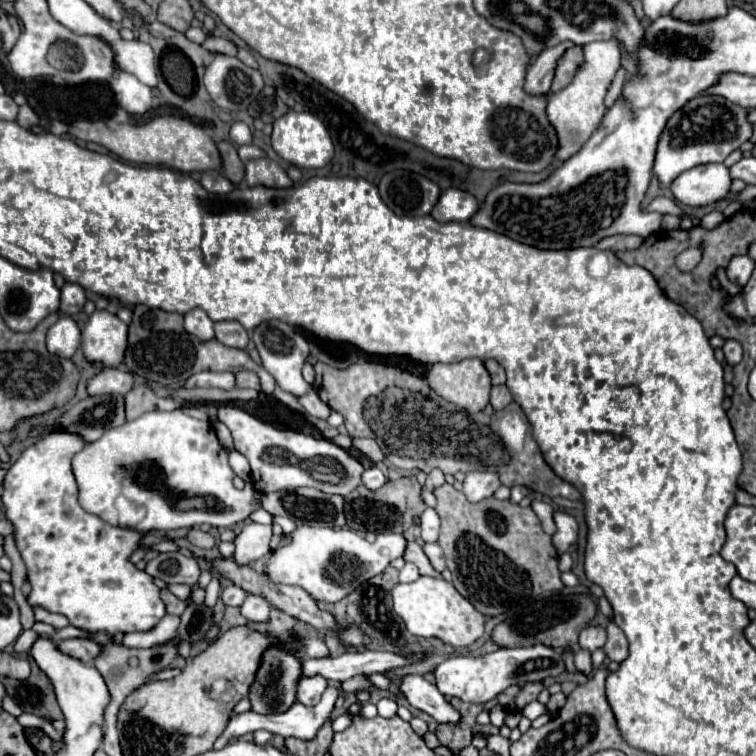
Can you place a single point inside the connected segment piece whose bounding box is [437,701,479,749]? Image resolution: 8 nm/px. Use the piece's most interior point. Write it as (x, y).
(453, 736)

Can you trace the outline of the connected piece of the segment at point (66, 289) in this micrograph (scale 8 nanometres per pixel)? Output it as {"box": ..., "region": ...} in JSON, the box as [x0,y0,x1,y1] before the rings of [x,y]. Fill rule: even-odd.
{"box":[59,283,85,315],"region":[[[65,283],[61,287],[61,307],[59,311],[65,315],[75,315],[85,305],[85,291],[77,283]]]}

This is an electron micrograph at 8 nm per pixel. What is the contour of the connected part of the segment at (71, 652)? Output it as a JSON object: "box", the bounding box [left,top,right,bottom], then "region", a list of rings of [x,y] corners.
{"box":[57,639,101,665],"region":[[[67,639],[67,641],[61,641],[57,647],[61,653],[67,653],[69,657],[79,659],[85,665],[89,665],[101,653],[101,647],[95,641],[87,641],[87,639]]]}

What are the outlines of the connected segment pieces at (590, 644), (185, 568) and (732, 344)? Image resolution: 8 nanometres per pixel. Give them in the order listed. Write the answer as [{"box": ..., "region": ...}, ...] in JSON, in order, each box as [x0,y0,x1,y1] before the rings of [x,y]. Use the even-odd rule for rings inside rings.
[{"box":[579,627,607,651],"region":[[[587,627],[579,635],[579,645],[581,645],[581,649],[587,649],[587,651],[595,651],[595,649],[603,647],[605,641],[607,641],[605,627]]]},{"box":[145,553,199,585],"region":[[[159,553],[155,559],[147,563],[145,571],[157,579],[163,579],[167,585],[171,583],[195,585],[199,579],[197,559],[187,557],[183,553]]]},{"box":[723,339,743,365],"region":[[[733,339],[725,341],[723,353],[725,353],[725,359],[727,359],[729,365],[737,365],[741,361],[741,357],[743,357],[743,349],[741,349],[739,341],[733,341]]]}]

